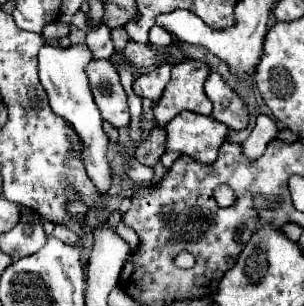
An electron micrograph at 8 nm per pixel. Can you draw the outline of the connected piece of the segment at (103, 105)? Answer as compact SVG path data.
M92 60L84 68L88 74L90 90L94 102L102 114L102 120L110 122L114 128L130 126L130 112L126 102L126 92L120 84L114 62L110 60Z

